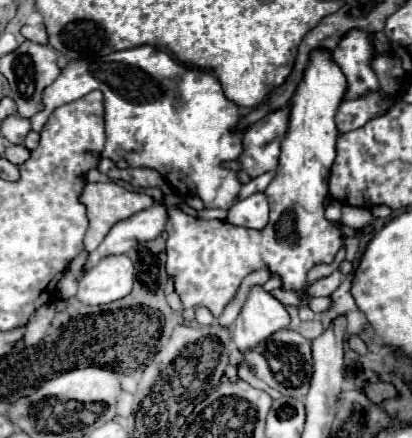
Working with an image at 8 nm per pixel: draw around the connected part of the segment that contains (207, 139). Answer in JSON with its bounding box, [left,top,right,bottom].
[31,44,241,210]

